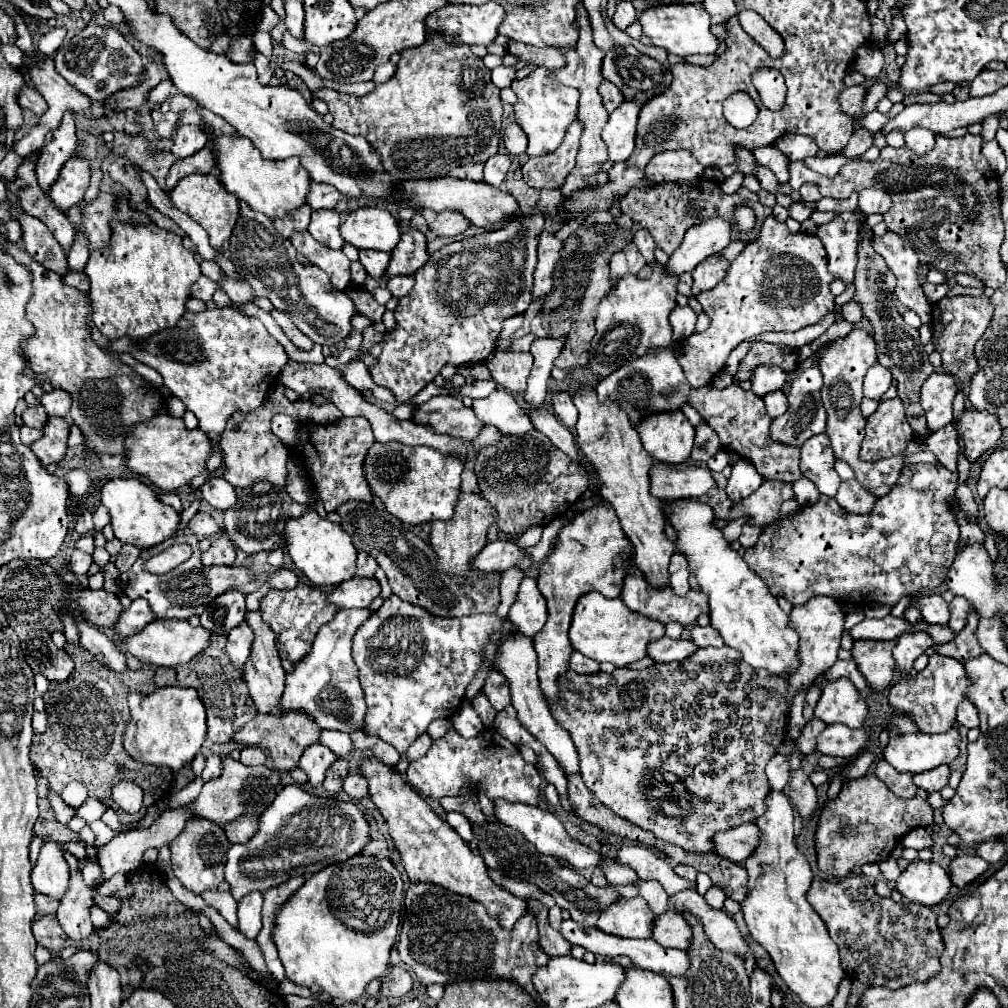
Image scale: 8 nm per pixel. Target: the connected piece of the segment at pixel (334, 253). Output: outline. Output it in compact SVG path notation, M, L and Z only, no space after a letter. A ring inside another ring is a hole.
M308 230L294 232L290 236L290 242L310 264L322 268L330 276L330 282L336 288L344 290L348 286L348 282L350 282L350 260L344 256L342 250L326 248L324 244L316 242Z

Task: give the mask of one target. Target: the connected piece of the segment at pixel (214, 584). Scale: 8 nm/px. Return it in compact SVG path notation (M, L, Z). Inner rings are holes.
M184 534L182 542L190 544L192 546L192 558L184 564L180 564L176 570L168 572L168 574L150 574L146 570L142 570L142 564L154 556L154 554L160 554L162 550L166 550L168 546L172 546L176 542L176 538L170 538L150 550L144 550L140 552L138 560L132 564L132 568L124 574L120 574L120 588L122 592L130 598L130 600L136 600L136 598L146 598L150 602L150 608L154 610L156 618L176 618L176 620L186 620L190 618L192 614L202 614L206 604L210 604L210 600L214 600L218 594L226 592L226 590L232 590L232 588L242 588L246 586L250 580L252 580L252 572L242 568L242 566L214 566L214 568L206 568L200 560L200 548L198 548L198 540L194 534Z

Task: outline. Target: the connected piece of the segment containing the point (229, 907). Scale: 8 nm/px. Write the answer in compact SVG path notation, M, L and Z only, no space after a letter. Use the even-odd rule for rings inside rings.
M206 890L201 896L208 905L216 908L231 926L238 928L237 902L229 891Z

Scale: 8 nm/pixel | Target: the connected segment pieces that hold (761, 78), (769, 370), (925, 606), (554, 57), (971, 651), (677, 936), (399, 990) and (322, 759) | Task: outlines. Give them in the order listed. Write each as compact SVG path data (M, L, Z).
M758 70L752 76L752 82L760 94L762 104L772 110L778 112L784 106L784 96L786 96L786 84L784 84L784 76L778 70Z
M762 364L762 366L756 366L752 370L752 376L750 376L752 388L750 390L758 396L764 396L776 388L782 388L786 378L788 378L788 372L784 372L780 366Z
M924 594L914 598L914 606L918 606L920 616L926 624L938 624L944 626L950 620L948 604L940 594Z
M510 40L508 48L520 60L528 60L530 64L536 64L536 66L546 66L550 70L562 70L566 66L566 58L562 50L556 50L556 48L534 48L516 40Z
M972 608L970 614L968 614L968 622L966 622L964 630L958 634L958 638L950 640L946 644L934 644L934 650L940 652L940 654L946 654L946 656L954 656L960 662L966 662L974 656L980 656L984 650L982 650L982 646L978 644L978 640L974 636L974 632L976 632L974 628L978 626L978 620L980 620L980 616Z
M668 910L668 912L654 918L652 940L656 940L664 948L686 950L690 940L692 940L692 932L690 932L690 926L684 922L682 916Z
M394 966L394 968L390 968L390 972L386 974L380 992L382 992L384 996L390 996L390 998L402 998L402 996L406 996L406 994L410 992L410 988L412 988L412 978L410 978L410 974L408 974L404 968Z
M312 744L304 750L304 754L300 756L298 766L308 774L308 782L312 786L320 786L324 780L324 774L328 770L328 766L336 760L336 754L322 746L322 744Z

